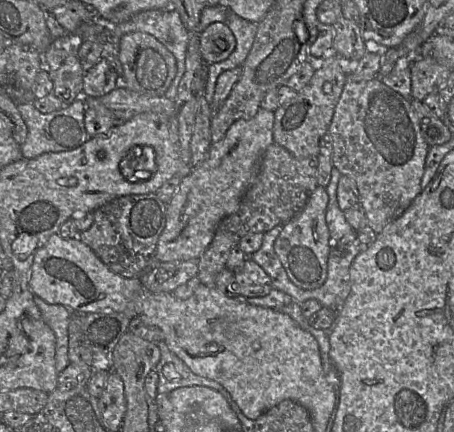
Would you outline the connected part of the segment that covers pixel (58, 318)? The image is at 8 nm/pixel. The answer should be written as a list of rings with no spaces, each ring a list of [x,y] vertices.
[[[35,296],[34,301],[40,310],[43,321],[51,328],[56,338],[56,371],[60,374],[70,363],[68,356],[68,326],[72,312],[63,305],[50,304]]]

